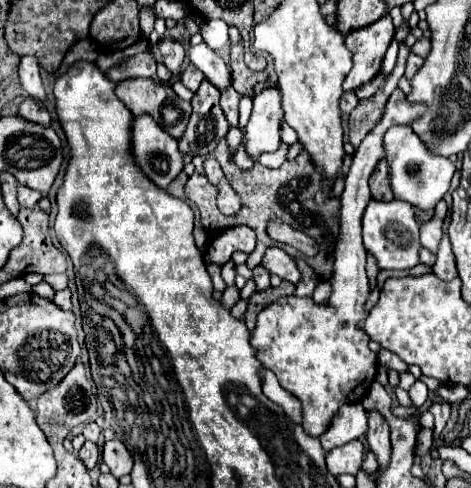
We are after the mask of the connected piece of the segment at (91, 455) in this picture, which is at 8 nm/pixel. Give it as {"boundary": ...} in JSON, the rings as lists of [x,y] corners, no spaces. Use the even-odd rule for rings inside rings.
{"boundary":[[[85,442],[85,444],[81,446],[81,450],[79,450],[79,458],[81,458],[81,462],[83,462],[89,470],[93,470],[93,468],[97,466],[97,458],[99,458],[99,448],[97,448],[97,444],[95,444],[95,442]]]}

